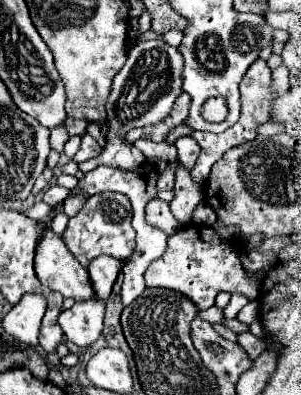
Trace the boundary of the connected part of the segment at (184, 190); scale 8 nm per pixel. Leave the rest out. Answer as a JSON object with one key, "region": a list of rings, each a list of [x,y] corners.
{"region":[[[177,161],[177,169],[175,169],[175,197],[169,203],[171,205],[171,213],[175,215],[175,219],[185,225],[191,221],[193,211],[197,207],[197,203],[203,199],[203,189],[199,185],[193,183],[189,169],[185,169],[183,163]]]}

